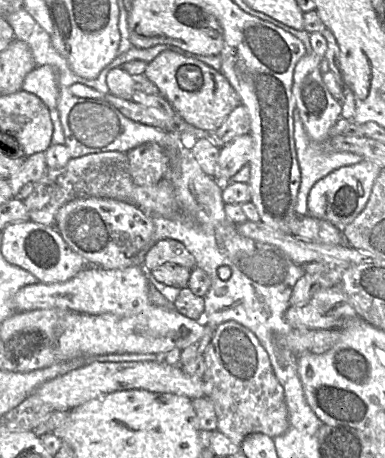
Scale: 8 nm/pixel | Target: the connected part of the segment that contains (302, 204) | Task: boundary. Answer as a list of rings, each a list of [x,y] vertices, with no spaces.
[[[294,111],[294,139],[297,159],[301,171],[296,212],[299,216],[310,216],[308,195],[312,187],[331,172],[364,160],[360,155],[347,151],[335,151],[330,140],[317,143],[307,135],[299,111]]]

